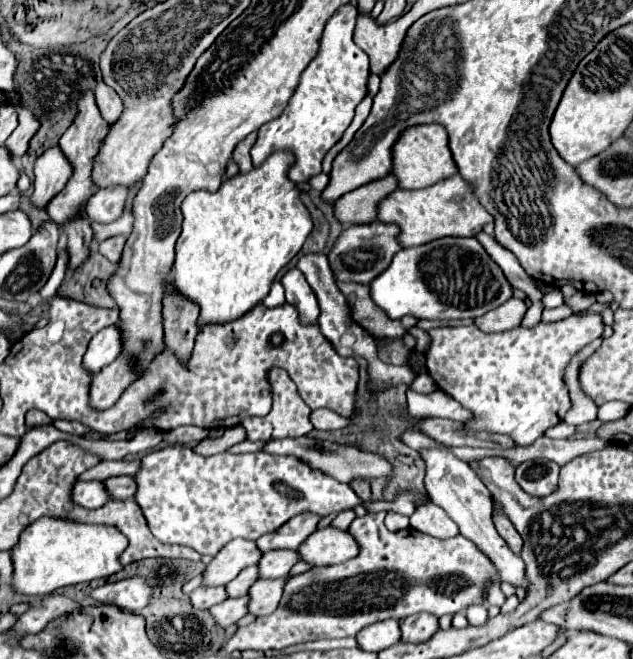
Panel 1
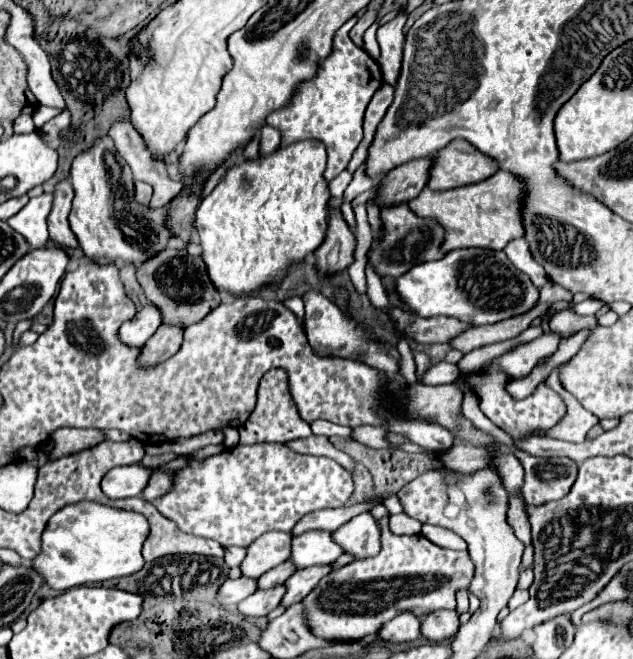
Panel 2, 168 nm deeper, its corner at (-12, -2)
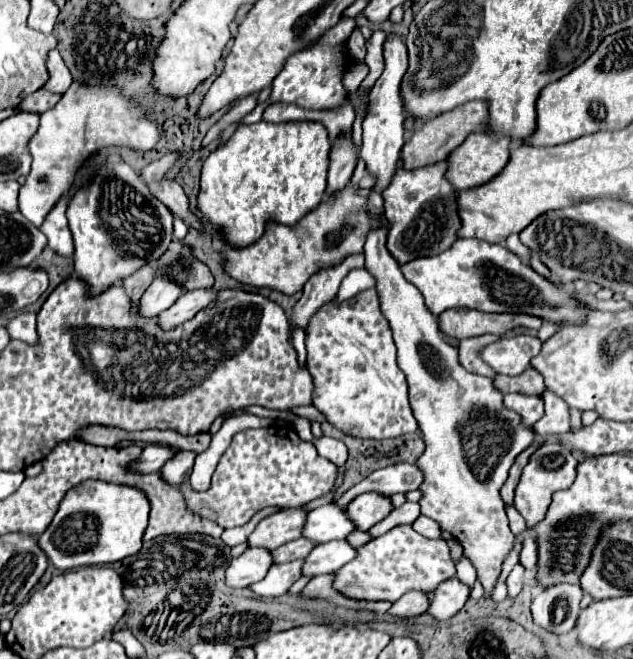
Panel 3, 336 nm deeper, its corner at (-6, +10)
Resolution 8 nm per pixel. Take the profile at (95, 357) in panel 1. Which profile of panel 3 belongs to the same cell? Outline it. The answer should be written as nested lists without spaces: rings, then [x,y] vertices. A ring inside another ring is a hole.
[[[158,278],[142,294],[142,298],[138,302],[138,314],[142,318],[154,318],[160,312],[164,312],[166,308],[170,308],[180,294],[182,294],[182,290],[178,288],[178,284],[174,284],[166,278]]]

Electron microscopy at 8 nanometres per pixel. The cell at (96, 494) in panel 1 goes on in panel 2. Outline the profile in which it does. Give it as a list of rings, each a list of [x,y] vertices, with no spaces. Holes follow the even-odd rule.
[[[144,464],[116,466],[104,476],[102,490],[108,498],[140,496],[142,490],[148,486],[150,476],[152,476],[152,468],[148,468]]]

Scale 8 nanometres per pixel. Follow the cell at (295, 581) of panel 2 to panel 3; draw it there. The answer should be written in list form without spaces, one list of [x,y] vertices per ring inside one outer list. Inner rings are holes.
[[[334,540],[318,544],[302,564],[302,576],[320,576],[330,574],[342,568],[356,556],[356,550],[346,540]]]

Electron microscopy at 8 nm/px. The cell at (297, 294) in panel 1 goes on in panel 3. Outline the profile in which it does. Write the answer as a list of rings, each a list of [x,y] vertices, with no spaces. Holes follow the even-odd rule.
[[[374,288],[350,300],[326,302],[306,326],[308,370],[314,376],[314,406],[346,434],[370,440],[420,432],[408,400],[408,384],[396,362],[396,344]]]

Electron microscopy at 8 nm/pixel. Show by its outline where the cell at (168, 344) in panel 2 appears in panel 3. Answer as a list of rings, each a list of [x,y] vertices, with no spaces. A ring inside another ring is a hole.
[[[194,290],[184,292],[168,310],[164,310],[158,316],[158,326],[162,330],[172,330],[178,324],[190,320],[198,310],[206,308],[214,300],[214,294],[210,290]]]

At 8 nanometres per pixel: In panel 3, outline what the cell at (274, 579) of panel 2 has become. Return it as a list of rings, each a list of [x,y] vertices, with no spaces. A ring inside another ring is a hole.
[[[298,538],[298,540],[292,540],[292,542],[272,550],[272,558],[276,564],[290,562],[290,560],[304,560],[312,548],[314,548],[314,542],[310,542],[306,538]]]

